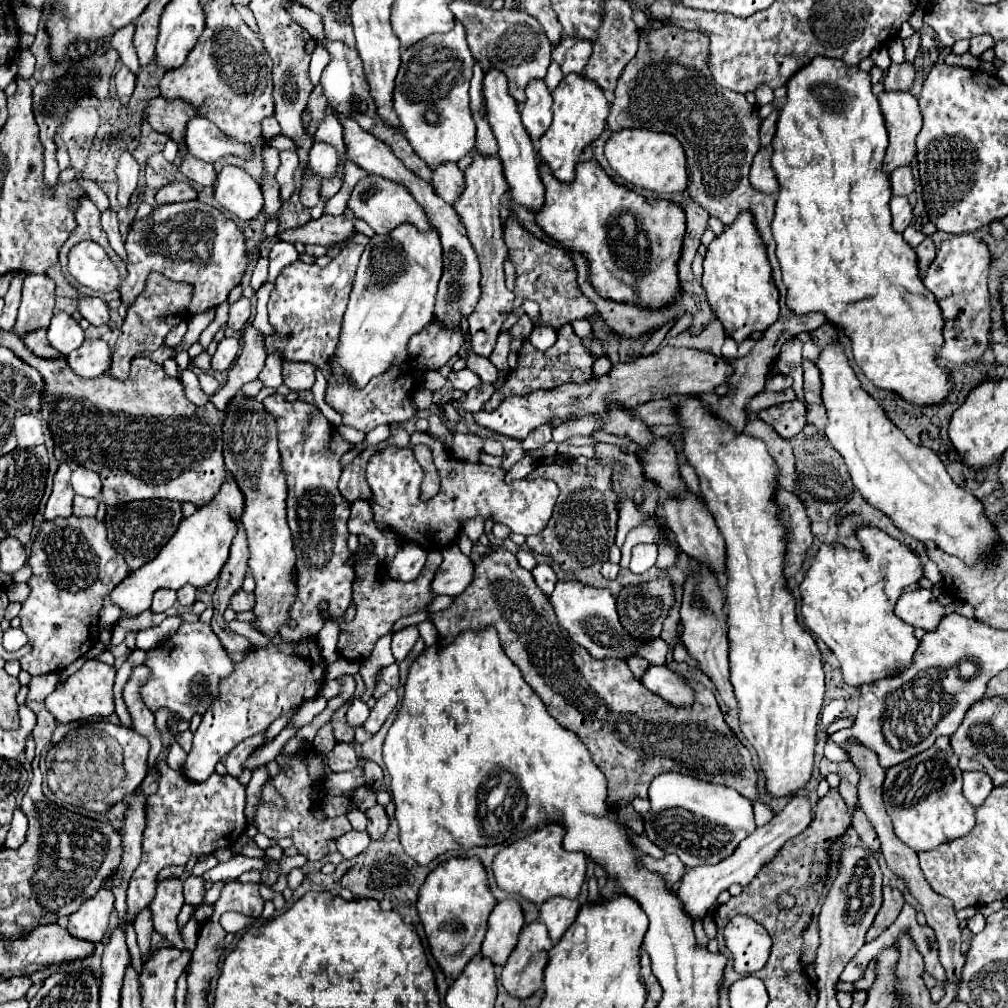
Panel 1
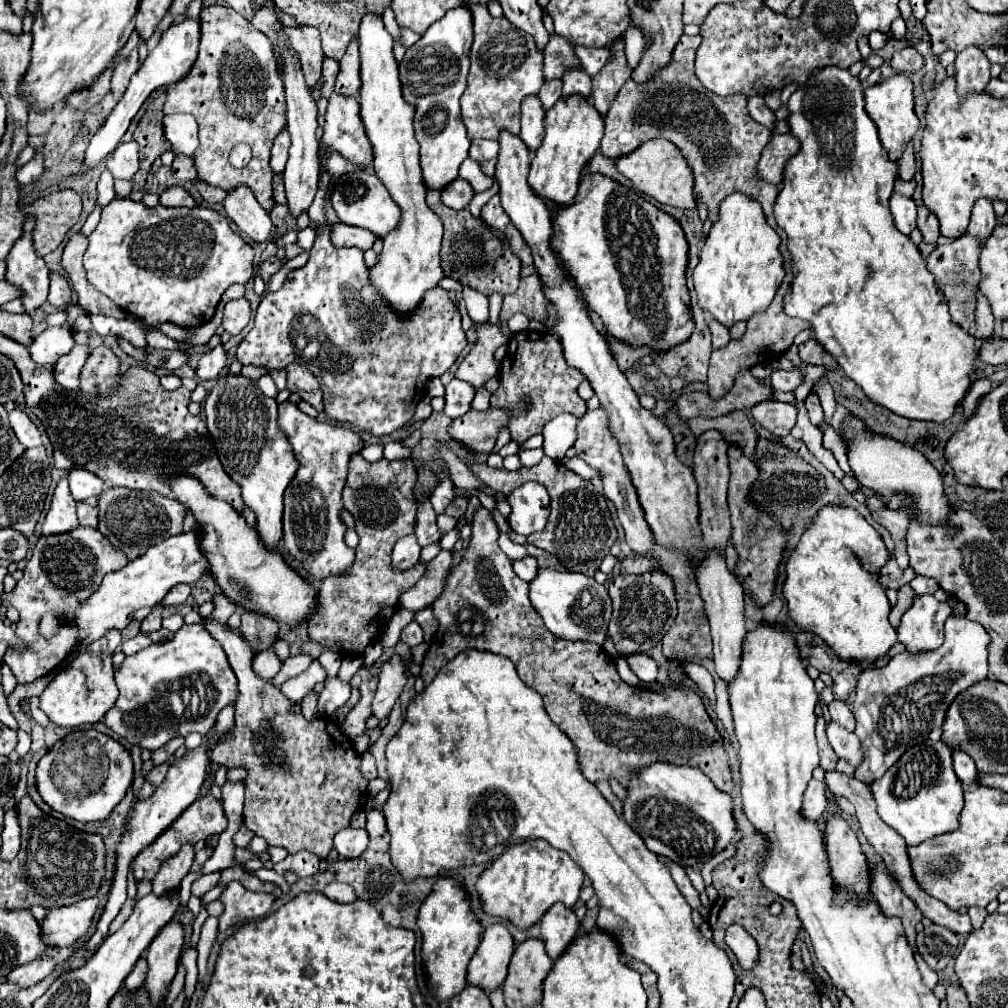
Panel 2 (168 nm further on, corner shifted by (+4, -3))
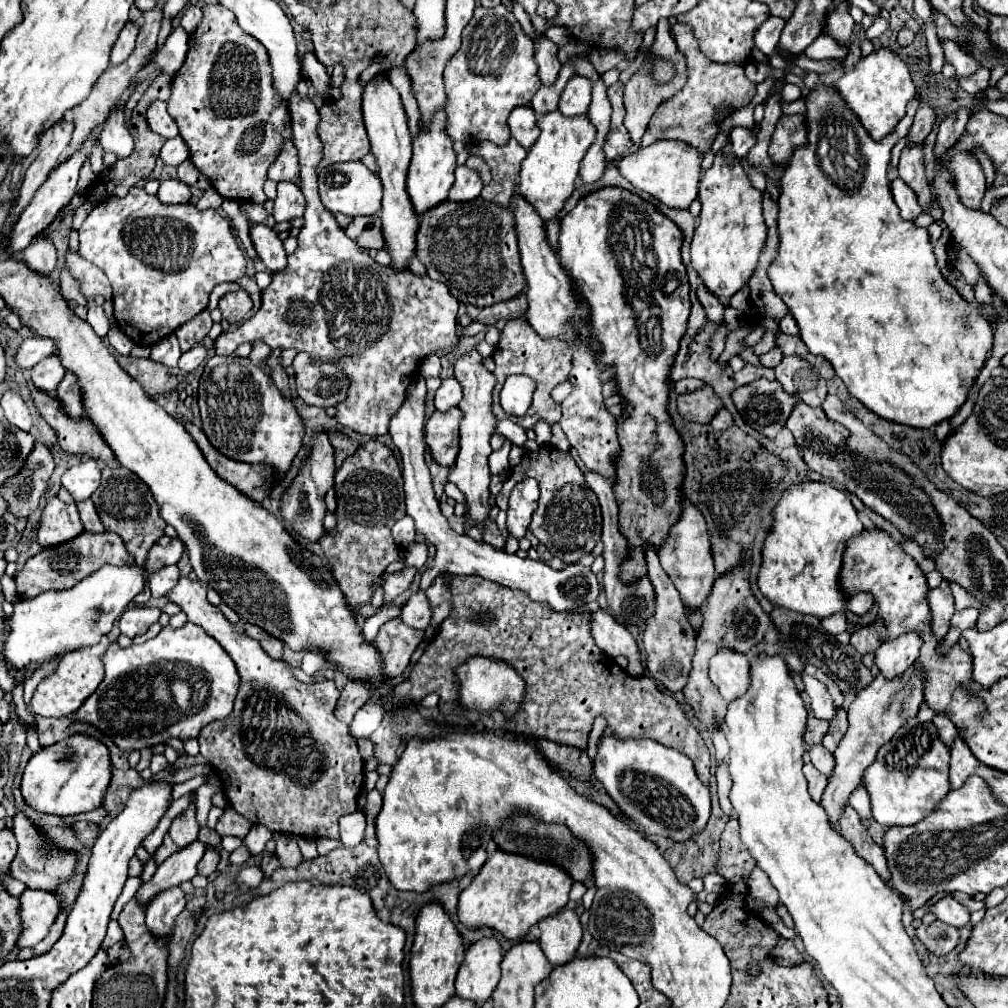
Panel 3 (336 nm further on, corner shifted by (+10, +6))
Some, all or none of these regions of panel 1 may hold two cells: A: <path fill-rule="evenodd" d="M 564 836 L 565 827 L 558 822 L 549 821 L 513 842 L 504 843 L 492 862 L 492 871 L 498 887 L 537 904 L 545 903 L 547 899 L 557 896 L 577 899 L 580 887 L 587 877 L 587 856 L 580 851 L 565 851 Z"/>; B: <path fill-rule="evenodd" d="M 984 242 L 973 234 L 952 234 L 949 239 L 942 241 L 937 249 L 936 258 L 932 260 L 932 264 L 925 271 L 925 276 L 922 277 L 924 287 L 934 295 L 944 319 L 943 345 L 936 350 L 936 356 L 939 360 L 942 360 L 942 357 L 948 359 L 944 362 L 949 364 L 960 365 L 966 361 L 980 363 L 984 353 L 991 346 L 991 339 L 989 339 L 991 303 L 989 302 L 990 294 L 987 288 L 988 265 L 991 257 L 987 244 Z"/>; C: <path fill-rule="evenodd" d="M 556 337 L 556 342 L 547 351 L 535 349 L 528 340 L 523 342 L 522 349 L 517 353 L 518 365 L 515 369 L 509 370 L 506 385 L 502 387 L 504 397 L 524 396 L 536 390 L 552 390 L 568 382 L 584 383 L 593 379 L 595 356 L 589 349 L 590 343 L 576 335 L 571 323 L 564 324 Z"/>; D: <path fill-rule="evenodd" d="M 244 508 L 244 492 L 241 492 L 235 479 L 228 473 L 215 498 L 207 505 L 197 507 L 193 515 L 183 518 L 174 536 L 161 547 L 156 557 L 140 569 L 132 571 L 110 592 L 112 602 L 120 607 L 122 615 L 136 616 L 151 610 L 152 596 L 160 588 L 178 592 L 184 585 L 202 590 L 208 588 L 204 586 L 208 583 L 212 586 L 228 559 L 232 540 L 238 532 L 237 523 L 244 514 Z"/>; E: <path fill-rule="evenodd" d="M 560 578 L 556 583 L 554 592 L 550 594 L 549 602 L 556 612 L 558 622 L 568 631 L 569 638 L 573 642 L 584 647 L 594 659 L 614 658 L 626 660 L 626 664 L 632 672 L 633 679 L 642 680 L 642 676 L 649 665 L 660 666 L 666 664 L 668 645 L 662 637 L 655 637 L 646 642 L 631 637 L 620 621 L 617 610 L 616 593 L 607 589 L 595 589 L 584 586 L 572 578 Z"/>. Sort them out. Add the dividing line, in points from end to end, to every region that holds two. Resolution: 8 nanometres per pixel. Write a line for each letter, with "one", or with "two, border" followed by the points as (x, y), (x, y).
A: one
B: one
C: one
D: one
E: two, border (626, 660), (631, 655), (638, 655), (649, 664)

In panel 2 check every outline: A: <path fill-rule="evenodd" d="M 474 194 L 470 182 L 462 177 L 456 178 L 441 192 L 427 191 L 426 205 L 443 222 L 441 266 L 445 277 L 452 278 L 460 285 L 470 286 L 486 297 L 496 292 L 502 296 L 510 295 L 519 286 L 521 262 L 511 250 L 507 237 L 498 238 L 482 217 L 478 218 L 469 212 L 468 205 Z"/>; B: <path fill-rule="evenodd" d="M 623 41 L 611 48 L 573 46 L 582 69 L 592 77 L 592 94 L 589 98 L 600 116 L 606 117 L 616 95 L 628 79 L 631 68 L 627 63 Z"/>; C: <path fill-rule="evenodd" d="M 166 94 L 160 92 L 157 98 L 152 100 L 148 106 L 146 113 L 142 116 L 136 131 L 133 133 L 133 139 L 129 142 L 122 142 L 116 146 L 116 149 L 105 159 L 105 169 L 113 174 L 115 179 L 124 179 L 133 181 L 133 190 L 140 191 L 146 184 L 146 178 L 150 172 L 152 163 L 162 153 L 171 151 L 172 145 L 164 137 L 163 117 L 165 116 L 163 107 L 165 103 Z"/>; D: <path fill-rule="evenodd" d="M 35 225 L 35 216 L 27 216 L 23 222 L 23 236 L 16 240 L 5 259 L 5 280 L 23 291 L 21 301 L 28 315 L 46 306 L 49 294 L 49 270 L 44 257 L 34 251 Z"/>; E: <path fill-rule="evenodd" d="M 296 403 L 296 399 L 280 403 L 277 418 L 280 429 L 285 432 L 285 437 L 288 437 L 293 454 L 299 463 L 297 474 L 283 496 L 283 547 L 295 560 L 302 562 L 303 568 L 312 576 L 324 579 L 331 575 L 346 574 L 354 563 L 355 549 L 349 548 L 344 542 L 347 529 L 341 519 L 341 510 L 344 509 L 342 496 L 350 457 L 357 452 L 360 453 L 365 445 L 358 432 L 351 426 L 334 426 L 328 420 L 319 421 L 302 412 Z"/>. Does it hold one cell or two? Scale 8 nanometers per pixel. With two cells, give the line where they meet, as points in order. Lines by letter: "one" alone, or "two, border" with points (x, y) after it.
A: two, border (440, 192), (441, 201), (445, 205), (457, 210), (467, 209)
B: two, border (609, 48), (612, 50), (611, 57), (592, 77)
C: two, border (133, 138), (138, 145), (138, 168), (132, 177), (133, 180)
D: one
E: one

